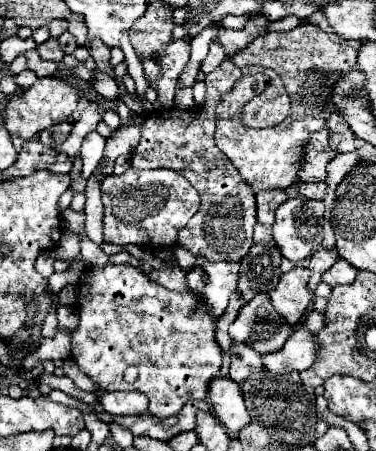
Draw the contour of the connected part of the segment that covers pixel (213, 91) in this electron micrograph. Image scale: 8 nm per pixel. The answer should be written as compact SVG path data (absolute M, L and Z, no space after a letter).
M227 58L221 66L217 66L213 72L209 72L205 76L207 92L205 92L203 106L197 106L191 110L179 110L179 108L155 110L155 112L147 114L143 128L141 128L141 142L137 144L137 148L133 150L133 156L131 156L131 166L135 170L171 168L171 170L179 172L181 176L185 176L195 186L195 190L201 196L201 208L189 220L189 224L179 230L177 242L179 242L179 246L189 250L193 256L203 256L207 262L239 262L245 258L245 254L253 246L255 196L253 196L251 188L247 188L247 184L243 184L243 178L239 176L237 168L227 158L223 158L223 152L219 152L219 148L215 146L215 140L213 140L213 134L217 128L215 126L215 104L221 100L221 96L225 92L229 92L233 88L235 80L241 76L239 69Z

